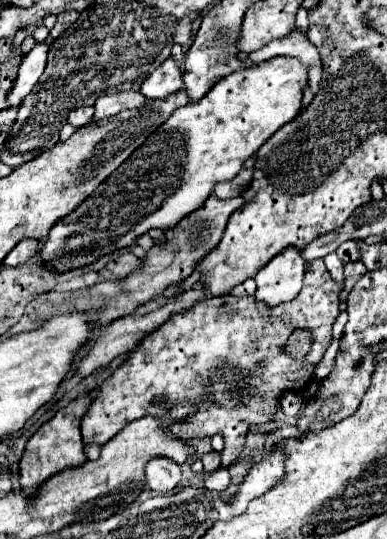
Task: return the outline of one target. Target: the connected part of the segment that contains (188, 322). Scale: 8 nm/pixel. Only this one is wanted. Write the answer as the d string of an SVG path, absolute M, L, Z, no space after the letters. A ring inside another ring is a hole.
M312 260L306 264L306 278L302 292L284 304L266 306L258 302L254 296L234 296L226 294L220 298L206 298L200 304L188 308L188 312L180 312L170 316L152 336L144 336L144 340L136 346L134 352L128 354L126 362L116 368L116 372L100 386L98 398L92 400L88 412L82 418L82 438L84 442L104 444L114 438L124 426L132 420L144 416L156 416L158 420L168 418L168 412L176 404L184 404L184 400L204 400L204 406L196 408L194 416L188 420L180 420L168 426L170 434L176 438L206 438L220 434L224 438L222 464L228 466L234 462L234 456L244 448L246 434L250 426L260 426L270 422L276 416L276 408L280 396L288 390L306 390L310 380L314 378L314 370L318 362L324 358L326 348L332 344L332 324L340 314L340 284L330 278L330 272L324 266L324 260ZM294 328L302 328L310 332L312 346L304 358L292 358L284 350L288 336Z

